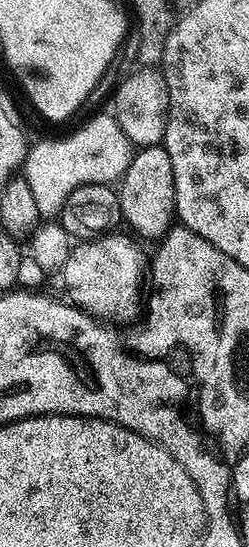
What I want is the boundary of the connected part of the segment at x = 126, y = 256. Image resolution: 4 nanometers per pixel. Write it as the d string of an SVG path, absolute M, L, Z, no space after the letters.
M105 234L94 240L73 243L70 258L66 258L62 269L62 277L64 288L68 291L67 299L77 308L112 322L124 322L135 310L136 303L137 308L141 303L146 264L140 261L140 252L132 245L131 235L116 235Z

